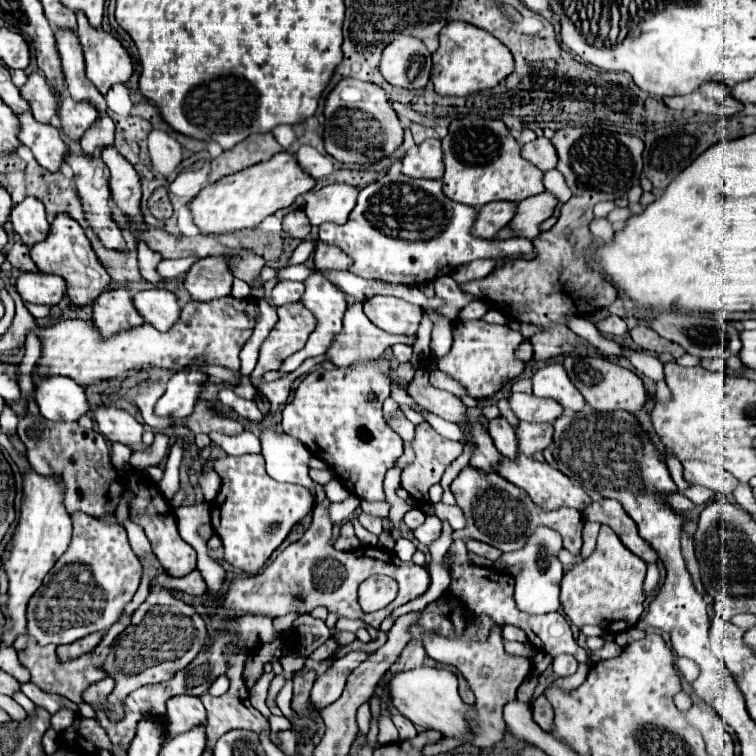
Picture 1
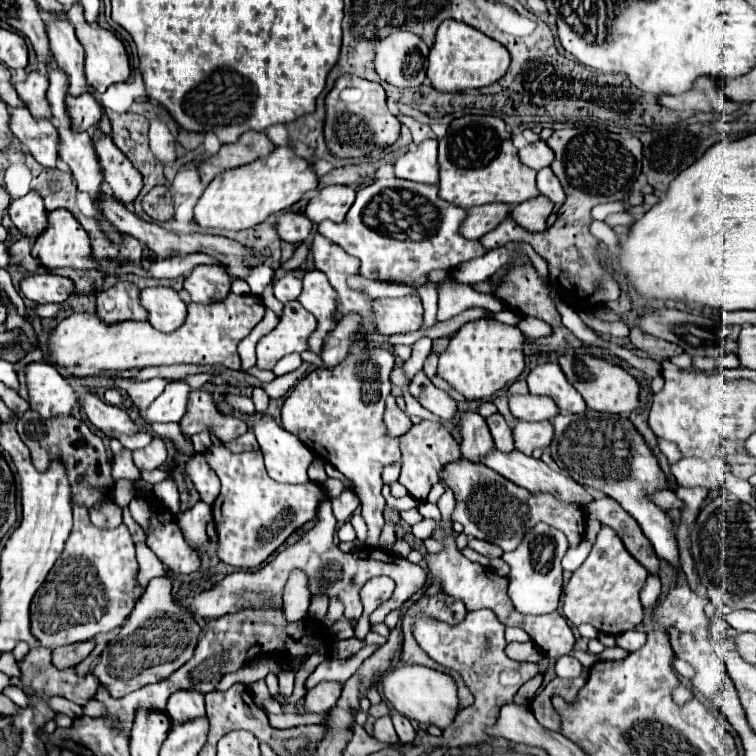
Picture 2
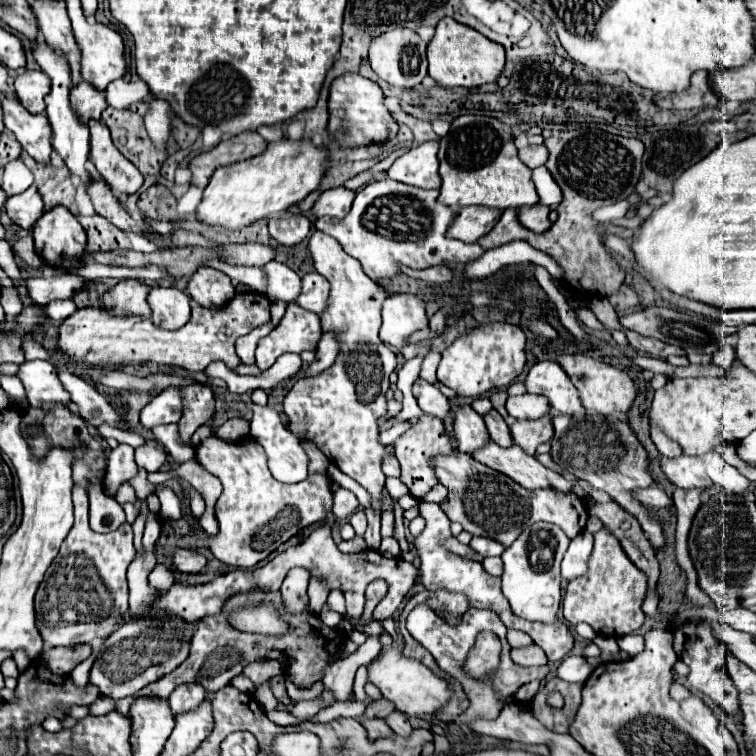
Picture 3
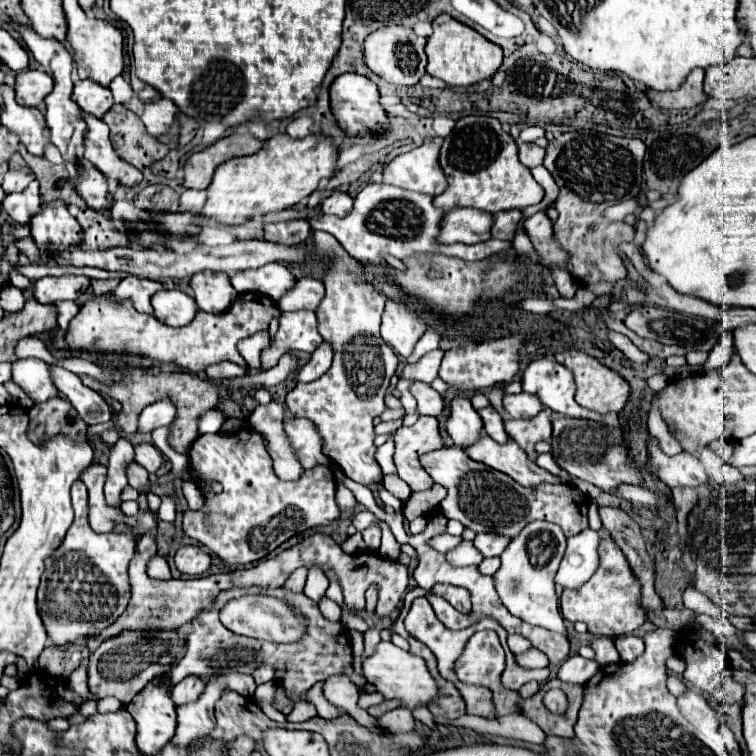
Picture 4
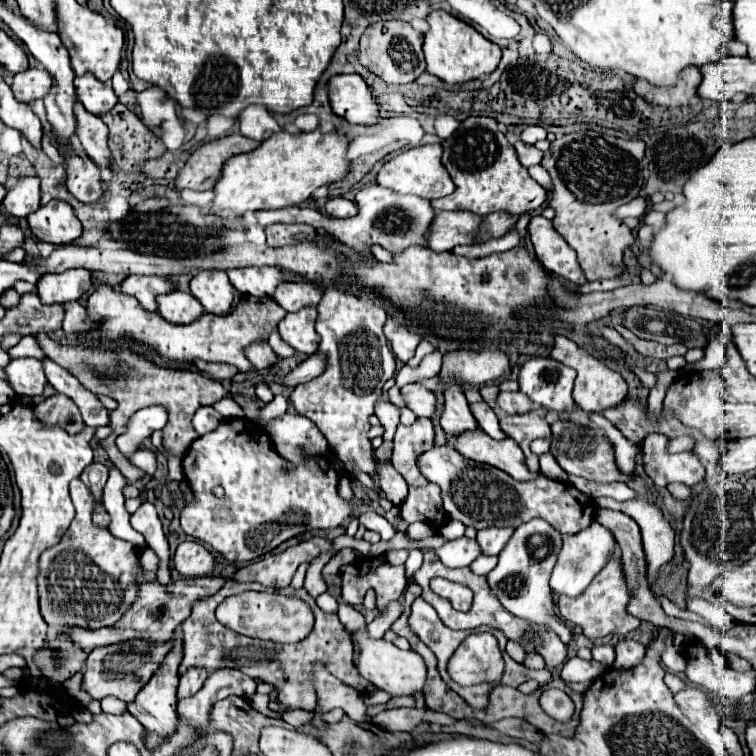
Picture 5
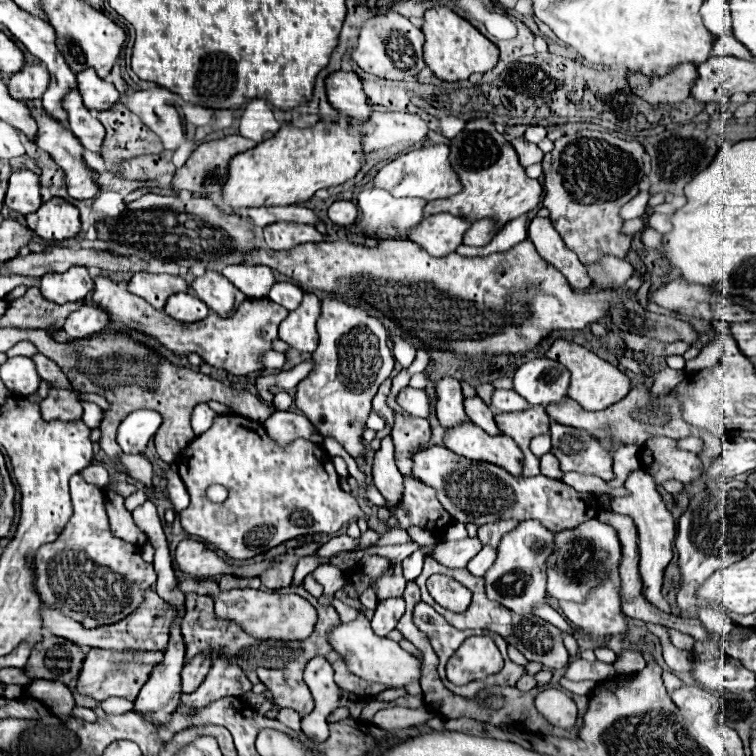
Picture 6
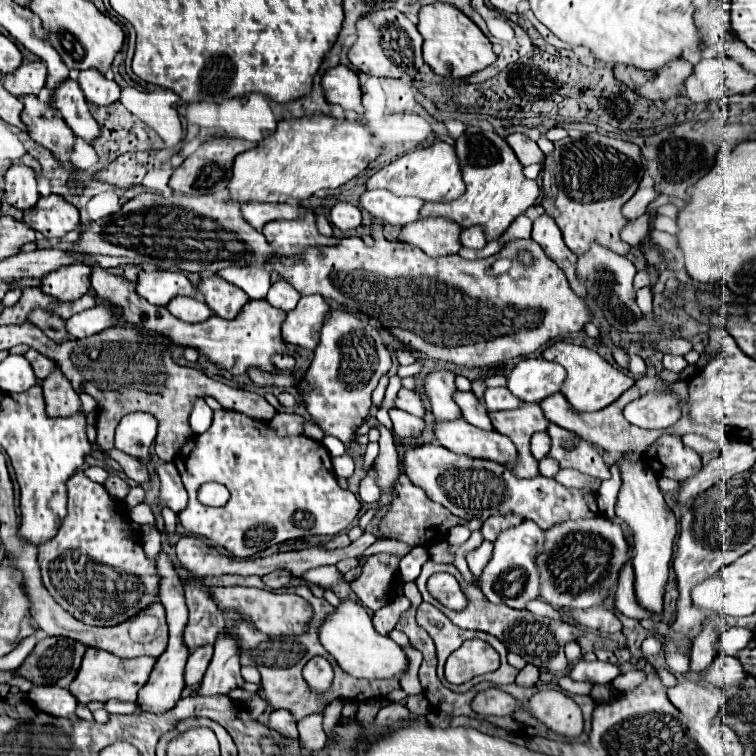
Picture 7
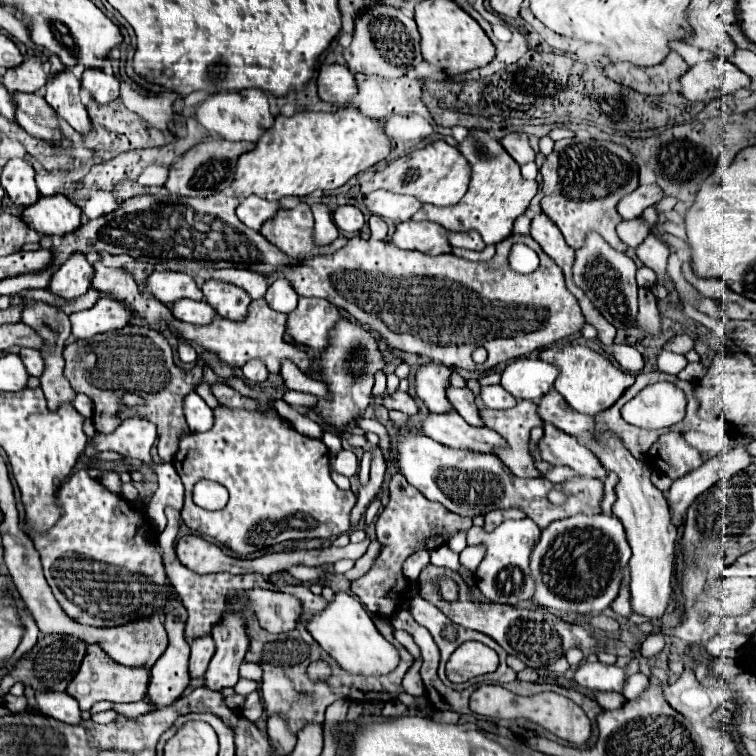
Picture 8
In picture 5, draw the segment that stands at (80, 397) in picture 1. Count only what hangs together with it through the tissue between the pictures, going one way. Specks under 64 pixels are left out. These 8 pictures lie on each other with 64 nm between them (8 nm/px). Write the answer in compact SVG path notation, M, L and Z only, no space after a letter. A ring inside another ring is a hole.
M14 358L4 368L4 374L10 388L24 396L40 396L48 384L42 364L36 358Z

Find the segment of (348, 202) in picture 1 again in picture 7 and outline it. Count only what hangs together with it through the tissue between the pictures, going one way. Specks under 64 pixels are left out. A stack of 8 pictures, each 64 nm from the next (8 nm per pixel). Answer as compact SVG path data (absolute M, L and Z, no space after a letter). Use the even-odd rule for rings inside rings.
M338 202L330 212L330 222L340 230L354 230L362 224L362 212L348 202Z

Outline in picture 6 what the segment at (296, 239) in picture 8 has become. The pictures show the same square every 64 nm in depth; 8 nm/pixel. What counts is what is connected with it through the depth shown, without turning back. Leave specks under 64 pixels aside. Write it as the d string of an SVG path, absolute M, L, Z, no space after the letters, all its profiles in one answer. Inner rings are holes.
M278 222L274 226L264 228L264 240L270 250L290 250L298 244L306 242L326 242L326 236L320 234L310 224L296 224L296 222Z

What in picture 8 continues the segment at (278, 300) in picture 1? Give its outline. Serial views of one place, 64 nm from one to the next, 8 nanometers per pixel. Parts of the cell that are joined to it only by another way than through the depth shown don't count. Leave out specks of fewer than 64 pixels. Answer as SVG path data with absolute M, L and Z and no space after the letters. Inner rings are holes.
M222 268L222 270L214 270L214 272L212 272L212 278L244 288L254 300L256 300L256 298L264 298L266 288L268 288L266 276L254 274L254 272L250 272L250 270L230 270L230 268Z

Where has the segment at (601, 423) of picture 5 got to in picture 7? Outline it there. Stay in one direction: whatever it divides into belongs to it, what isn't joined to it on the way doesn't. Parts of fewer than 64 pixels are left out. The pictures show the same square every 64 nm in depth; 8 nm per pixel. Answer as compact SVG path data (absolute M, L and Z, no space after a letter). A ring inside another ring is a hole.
M610 468L610 472L612 472L612 478L604 480L598 490L598 508L606 518L614 516L614 504L616 504L616 496L618 496L618 490L622 484L618 468Z

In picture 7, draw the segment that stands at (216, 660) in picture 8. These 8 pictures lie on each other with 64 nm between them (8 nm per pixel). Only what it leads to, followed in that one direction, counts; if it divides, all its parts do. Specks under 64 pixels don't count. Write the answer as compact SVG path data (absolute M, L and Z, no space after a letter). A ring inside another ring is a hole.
M218 634L214 642L214 656L198 688L202 696L228 694L244 684L240 676L240 644L236 634Z

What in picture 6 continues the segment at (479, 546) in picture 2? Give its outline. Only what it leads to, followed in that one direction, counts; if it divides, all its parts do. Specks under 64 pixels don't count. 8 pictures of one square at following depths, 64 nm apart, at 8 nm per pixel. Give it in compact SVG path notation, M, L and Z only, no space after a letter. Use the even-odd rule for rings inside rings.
M500 520L500 522L492 522L492 524L484 524L478 528L478 538L482 540L482 544L488 546L498 546L500 538L508 532L514 530L514 526L518 526L518 520Z

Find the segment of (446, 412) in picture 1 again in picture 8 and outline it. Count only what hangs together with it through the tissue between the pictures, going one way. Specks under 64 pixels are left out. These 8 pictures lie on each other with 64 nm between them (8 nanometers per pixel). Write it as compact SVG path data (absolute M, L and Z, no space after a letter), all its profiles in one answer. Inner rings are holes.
M394 392L390 396L384 396L384 398L380 398L380 404L386 410L400 410L404 414L418 414L416 402L406 392Z

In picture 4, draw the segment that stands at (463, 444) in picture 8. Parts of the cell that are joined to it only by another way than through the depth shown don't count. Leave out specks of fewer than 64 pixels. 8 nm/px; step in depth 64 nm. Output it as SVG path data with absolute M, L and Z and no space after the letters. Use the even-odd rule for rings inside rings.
M480 434L480 438L466 446L466 454L472 460L478 460L490 468L496 468L510 478L514 478L522 486L538 486L542 482L550 484L566 484L562 478L538 468L534 462L528 460L526 452L514 442L508 440L508 444L498 444L490 436Z

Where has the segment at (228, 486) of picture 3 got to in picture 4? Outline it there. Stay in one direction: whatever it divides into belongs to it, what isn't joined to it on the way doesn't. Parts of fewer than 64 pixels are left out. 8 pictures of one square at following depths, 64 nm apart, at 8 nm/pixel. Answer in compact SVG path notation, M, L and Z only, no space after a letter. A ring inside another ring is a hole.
M248 424L242 426L234 434L218 432L218 434L198 436L198 440L190 446L188 456L190 456L188 464L190 464L192 476L198 480L198 488L204 498L204 506L200 510L184 512L184 520L182 520L184 532L190 538L208 546L218 558L222 558L228 564L250 564L254 560L260 560L266 554L270 554L274 548L278 548L282 542L296 536L298 532L304 532L314 526L328 526L342 516L342 512L334 500L336 478L334 478L334 472L330 466L320 464L320 466L314 466L312 470L304 470L296 482L280 480L274 474L272 458L266 452L264 440L260 440L258 434ZM252 436L260 444L248 444L248 440L252 440ZM210 482L220 482L224 486L224 492L212 494L210 490L206 490L206 484L210 484ZM254 530L262 530L262 532L254 532Z

